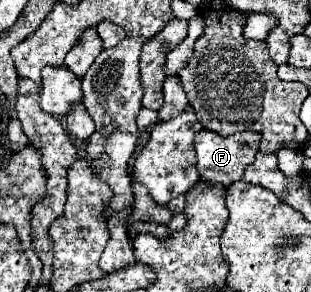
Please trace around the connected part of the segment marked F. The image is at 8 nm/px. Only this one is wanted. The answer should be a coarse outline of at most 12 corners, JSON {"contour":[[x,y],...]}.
{"contour":[[258,132],[196,138],[200,178],[230,186],[242,180],[260,146]]}

